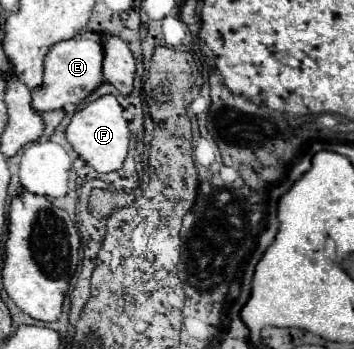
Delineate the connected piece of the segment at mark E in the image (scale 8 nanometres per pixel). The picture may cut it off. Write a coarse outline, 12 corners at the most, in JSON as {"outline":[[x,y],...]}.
{"outline":[[95,33],[51,45],[37,113],[85,99],[101,79]]}

